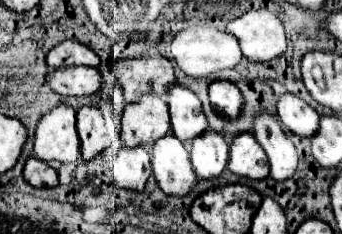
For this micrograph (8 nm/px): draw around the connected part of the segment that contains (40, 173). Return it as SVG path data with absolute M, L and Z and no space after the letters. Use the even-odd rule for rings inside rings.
M29 157L25 161L23 177L33 187L55 187L55 185L59 185L57 171L53 167L49 167L49 163L39 161L37 157Z

